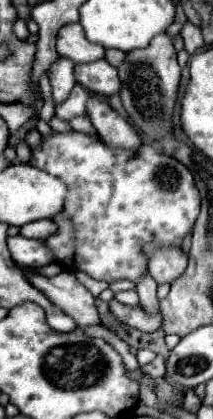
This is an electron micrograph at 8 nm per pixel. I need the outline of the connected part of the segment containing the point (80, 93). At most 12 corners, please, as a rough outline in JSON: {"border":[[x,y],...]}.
{"border":[[77,83],[55,117],[71,121],[87,115],[89,91]]}

